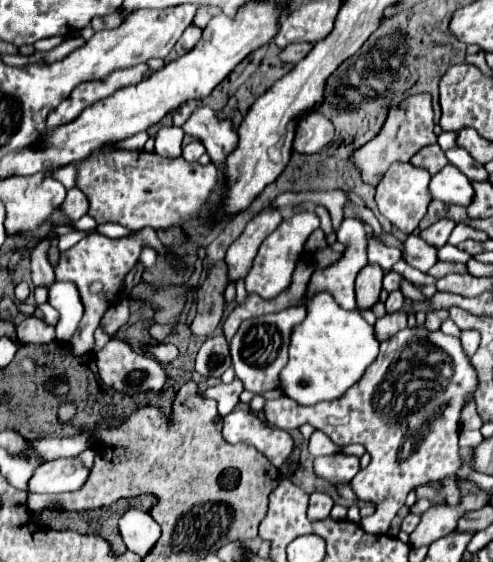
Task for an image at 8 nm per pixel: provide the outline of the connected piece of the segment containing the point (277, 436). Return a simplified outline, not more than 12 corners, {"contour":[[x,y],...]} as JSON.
{"contour":[[251,410],[223,418],[229,444],[255,446],[275,468],[293,450],[289,432],[267,426]]}

